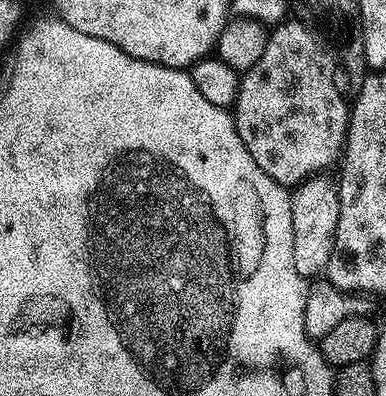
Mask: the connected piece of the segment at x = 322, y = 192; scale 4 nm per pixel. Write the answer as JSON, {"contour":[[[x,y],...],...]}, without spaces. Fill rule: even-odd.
{"contour":[[[319,174],[303,181],[293,189],[290,198],[292,258],[296,261],[296,274],[300,274],[304,278],[318,278],[325,273],[334,249],[336,222],[340,222],[340,202],[335,181],[324,179],[326,178]]]}

